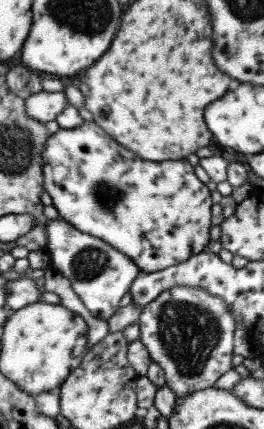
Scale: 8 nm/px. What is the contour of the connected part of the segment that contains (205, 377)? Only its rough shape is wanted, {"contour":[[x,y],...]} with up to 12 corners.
{"contour":[[200,287],[141,308],[138,340],[176,397],[233,370],[235,321]]}

